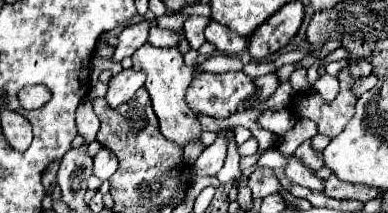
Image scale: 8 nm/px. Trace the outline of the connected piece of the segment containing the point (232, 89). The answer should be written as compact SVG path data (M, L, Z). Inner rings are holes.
M194 70L194 80L188 88L186 100L196 114L214 118L228 118L238 104L254 92L254 82L244 72L210 74Z

